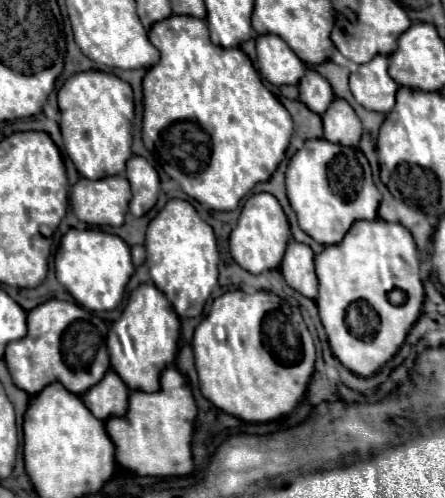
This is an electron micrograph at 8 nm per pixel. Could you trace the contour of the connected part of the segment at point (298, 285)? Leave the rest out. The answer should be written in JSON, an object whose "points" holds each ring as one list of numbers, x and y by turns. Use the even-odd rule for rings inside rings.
{"points":[[291,239,279,269,289,287,309,299,317,297,317,275,313,267,313,251,309,245]]}

